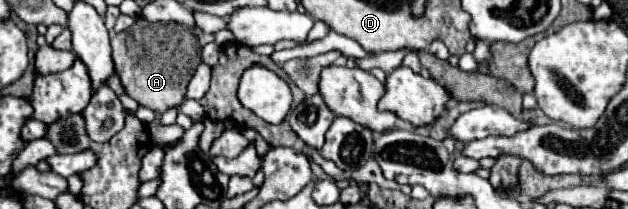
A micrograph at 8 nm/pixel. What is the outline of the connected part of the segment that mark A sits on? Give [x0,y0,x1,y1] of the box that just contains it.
[111,18,201,114]

